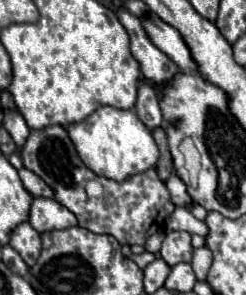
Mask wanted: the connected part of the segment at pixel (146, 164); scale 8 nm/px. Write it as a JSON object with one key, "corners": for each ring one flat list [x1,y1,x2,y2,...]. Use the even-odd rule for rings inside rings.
{"corners":[[99,107,81,123,67,125,67,133,75,145,81,161,99,177,113,181,125,181,137,173,153,169,159,159,159,149,151,131,139,121,135,111,123,111,115,107]]}

